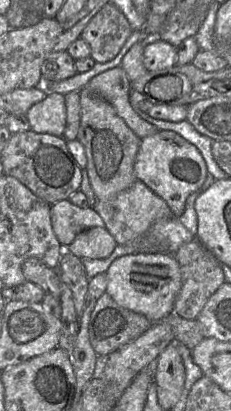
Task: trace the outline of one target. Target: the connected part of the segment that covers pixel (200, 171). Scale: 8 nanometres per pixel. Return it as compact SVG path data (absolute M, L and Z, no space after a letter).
M161 130L141 139L134 173L138 181L167 203L175 217L182 215L186 199L202 186L208 175L205 161L193 144L175 132Z

